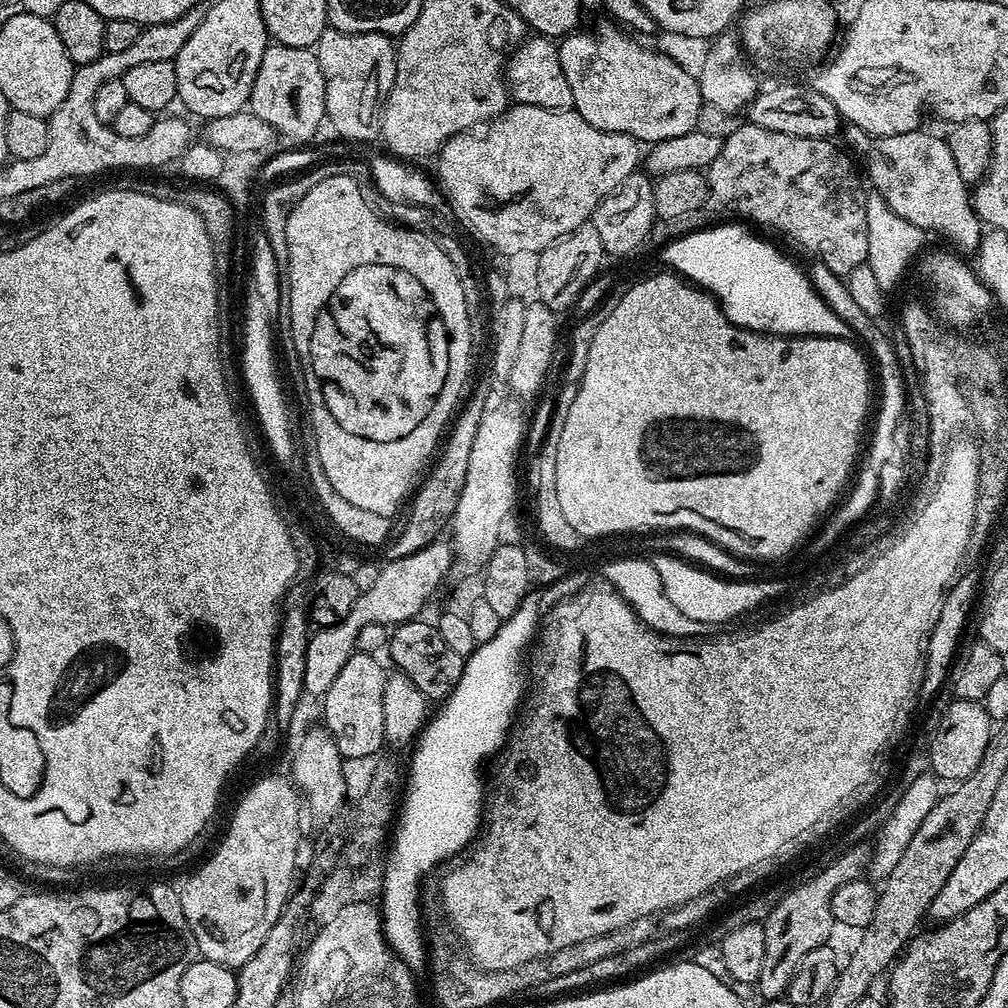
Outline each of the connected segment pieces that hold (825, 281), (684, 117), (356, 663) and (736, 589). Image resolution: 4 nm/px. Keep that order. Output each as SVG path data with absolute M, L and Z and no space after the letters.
M815 262L809 263L806 268L806 275L809 280L811 280L812 285L816 293L822 298L822 302L826 302L826 306L830 306L830 310L834 310L834 314L838 314L838 318L842 318L842 322L846 322L846 326L850 326L850 330L857 337L861 336L864 339L863 347L867 349L870 353L872 351L871 359L874 361L876 359L876 364L880 367L880 392L884 395L879 401L878 406L884 410L884 420L874 420L874 426L880 429L880 432L888 432L888 428L892 428L892 420L902 420L904 413L904 376L900 373L900 360L896 357L896 352L892 349L892 344L888 341L888 336L879 328L877 321L870 314L865 314L861 308L858 306L858 302L854 302L854 298L850 295L850 290L848 289L845 277L834 274L834 270L830 270L830 266L825 264L818 264Z
M604 20L598 21L592 32L577 30L568 33L558 44L562 74L566 76L567 85L573 94L572 108L576 113L586 118L590 126L598 126L598 130L626 134L648 146L693 131L699 125L696 123L700 120L702 109L698 80L686 74L682 67L655 47L647 48L639 44L644 42L622 30L621 25Z
M353 652L352 656L338 670L338 678L330 685L330 690L322 698L324 704L323 727L334 738L341 757L345 761L364 760L367 756L375 757L380 747L385 747L382 730L382 690L386 671L379 664L375 655L367 652Z
M669 552L652 556L650 561L658 572L662 588L671 602L684 615L705 626L731 623L737 617L776 600L776 582L772 578L762 581L761 584L759 582L743 583L739 578L722 577Z

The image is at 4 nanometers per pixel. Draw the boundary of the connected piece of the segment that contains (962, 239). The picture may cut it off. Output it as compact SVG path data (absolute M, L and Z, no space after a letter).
M925 130L907 132L906 134L894 134L893 136L874 136L867 142L868 149L864 152L864 164L868 167L868 176L872 179L872 184L879 196L887 202L890 210L906 222L918 226L925 232L936 236L941 236L944 240L949 240L951 247L957 253L975 253L980 247L982 235L982 225L980 218L972 209L972 198L969 185L964 183L962 174L958 174L958 166L954 166L954 158L950 155L947 139L931 136Z

